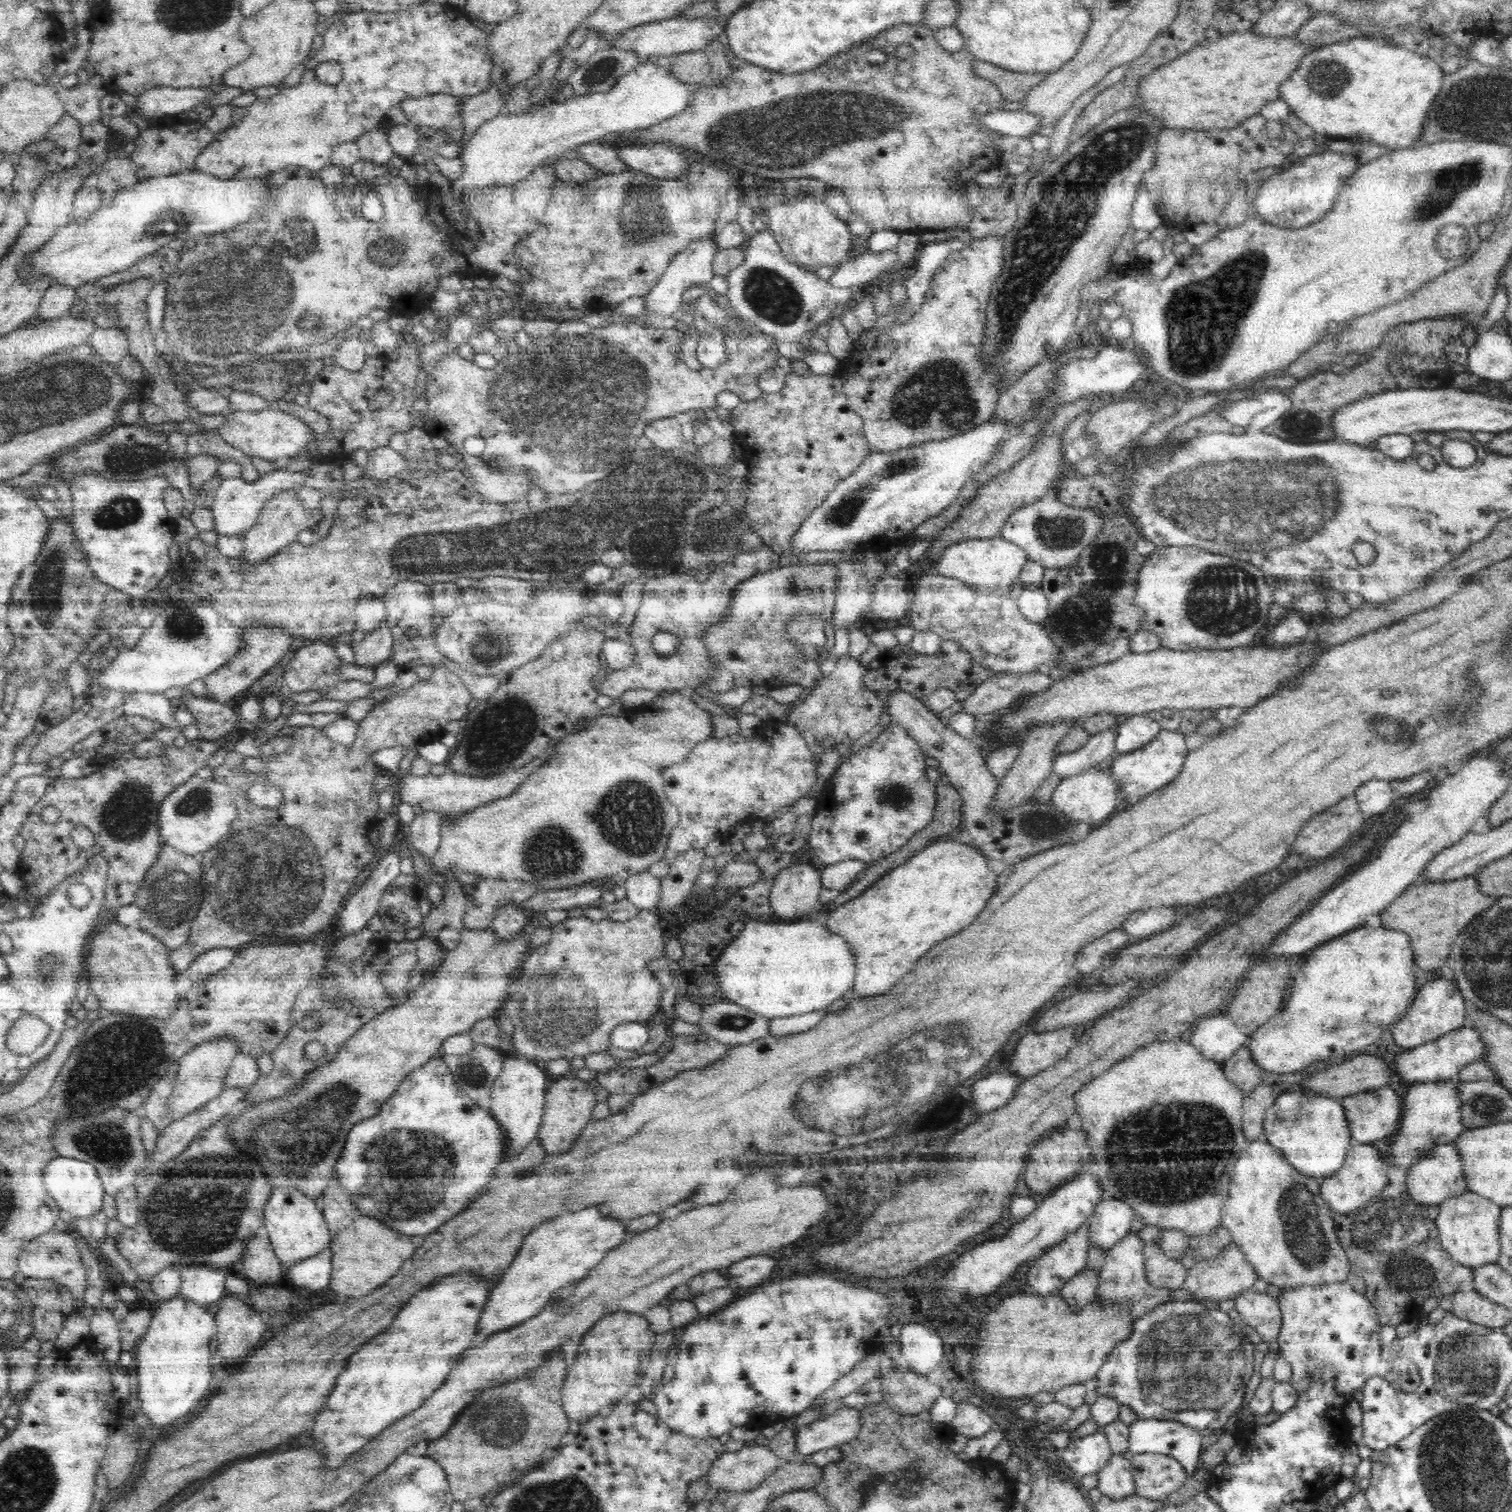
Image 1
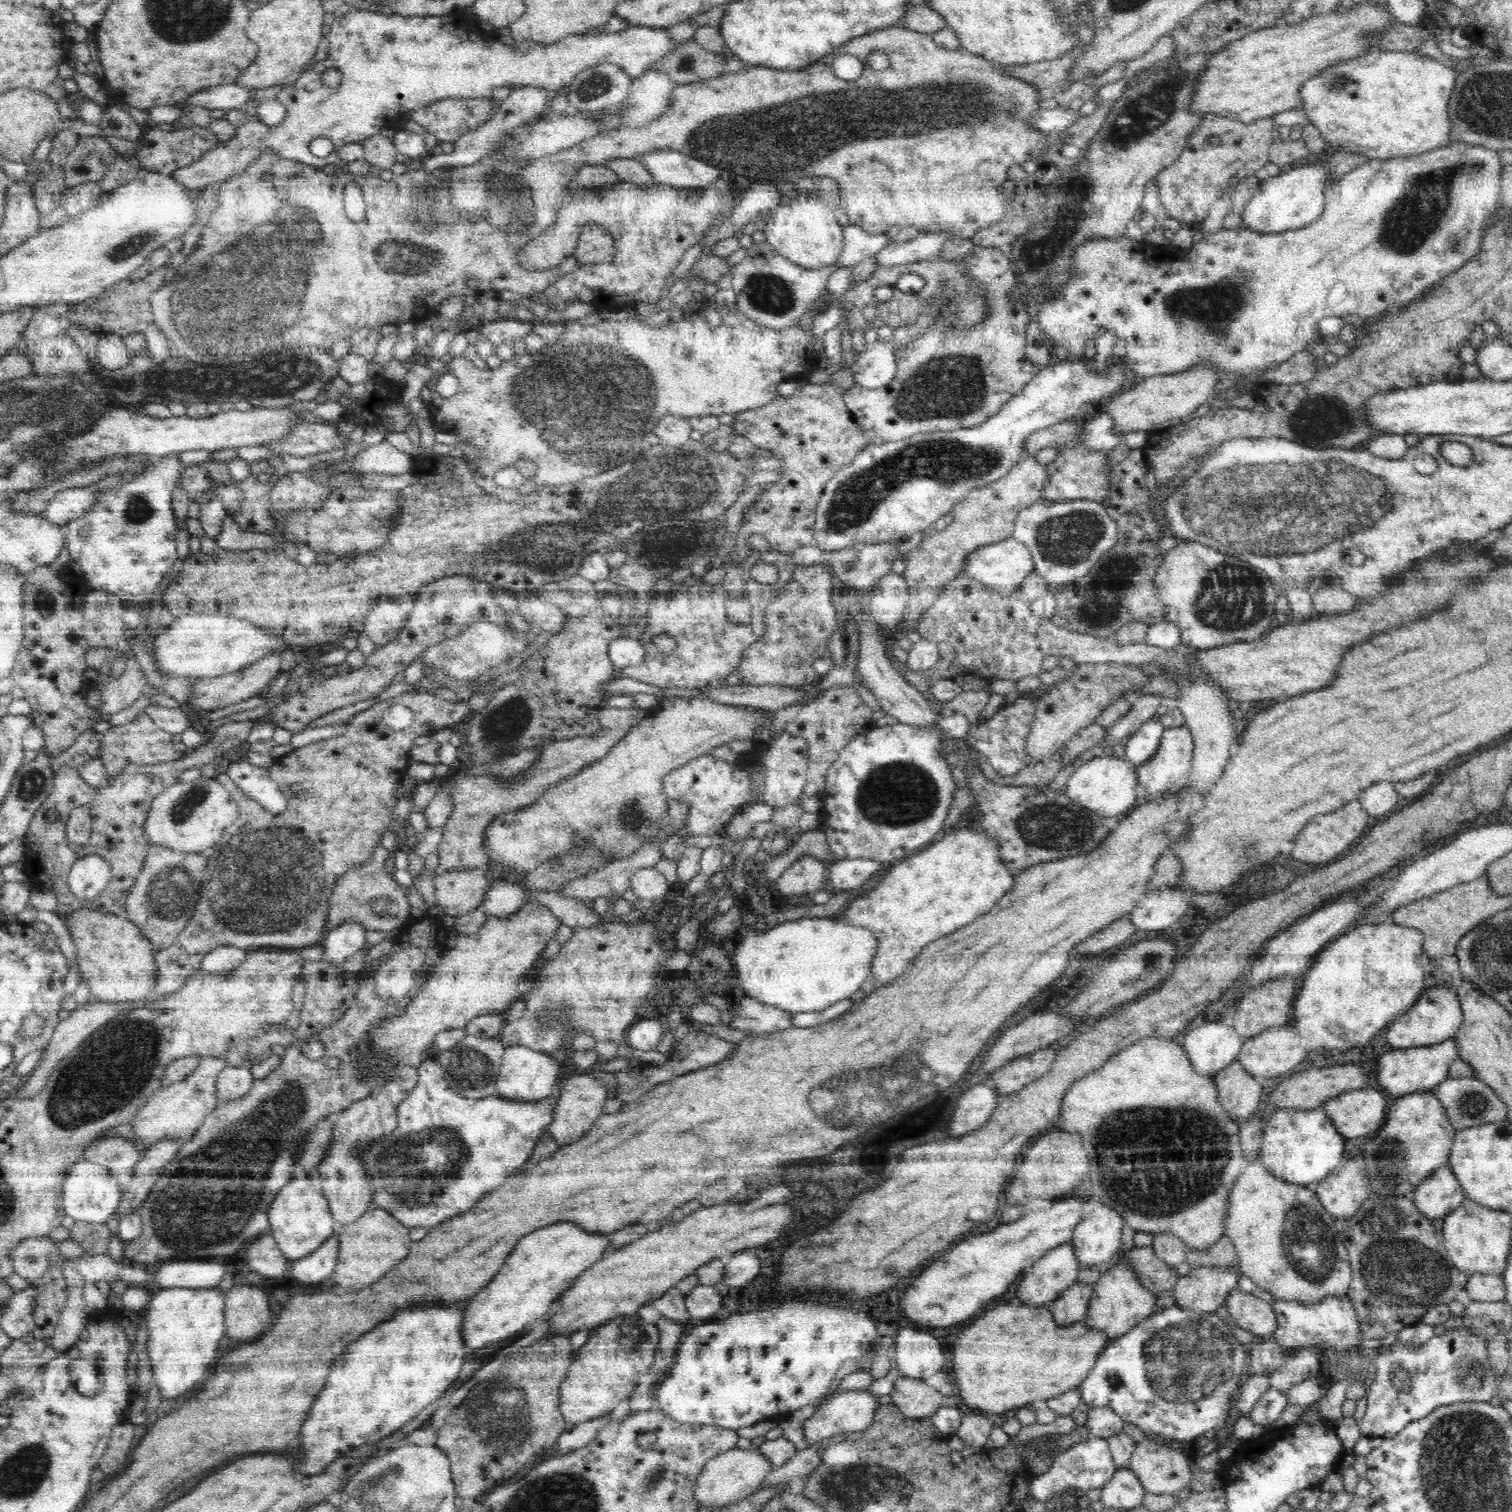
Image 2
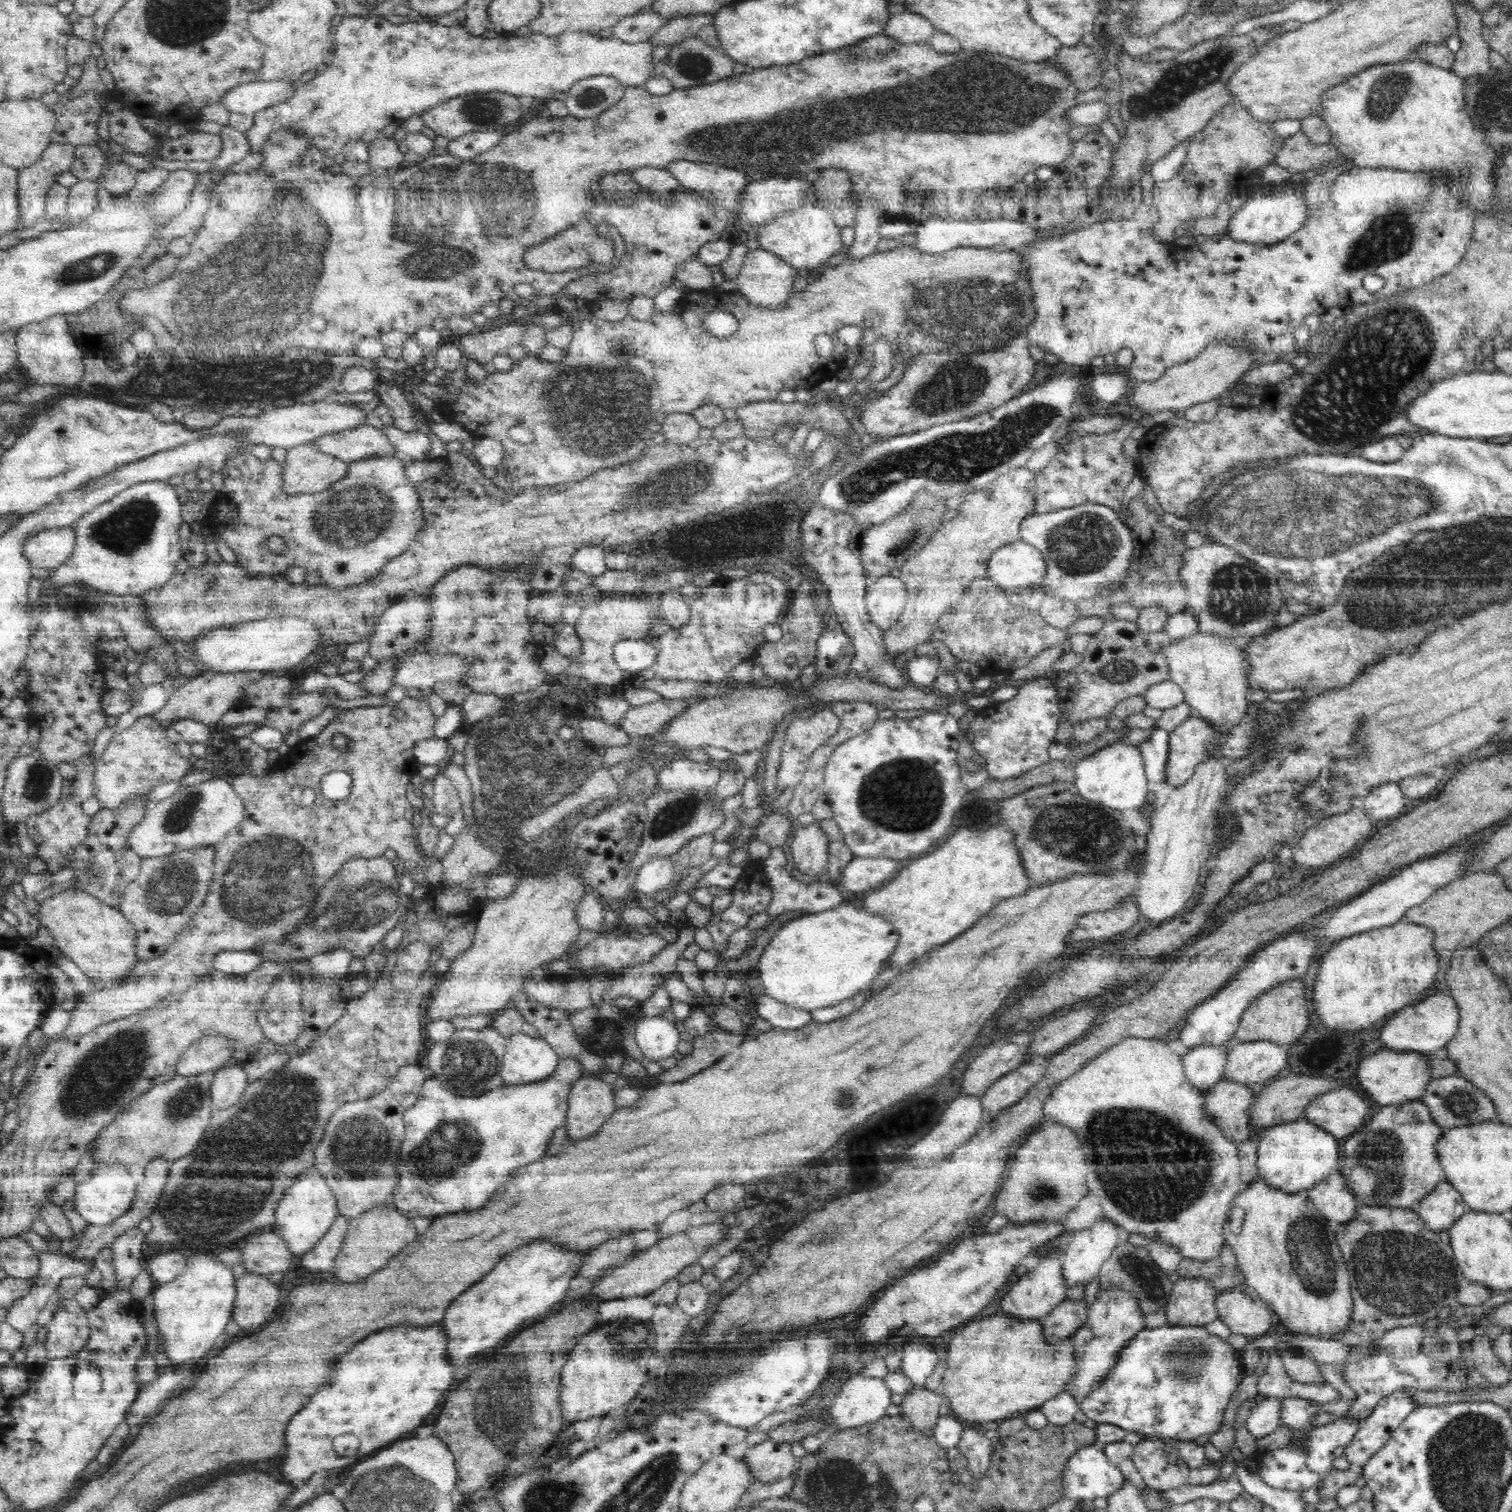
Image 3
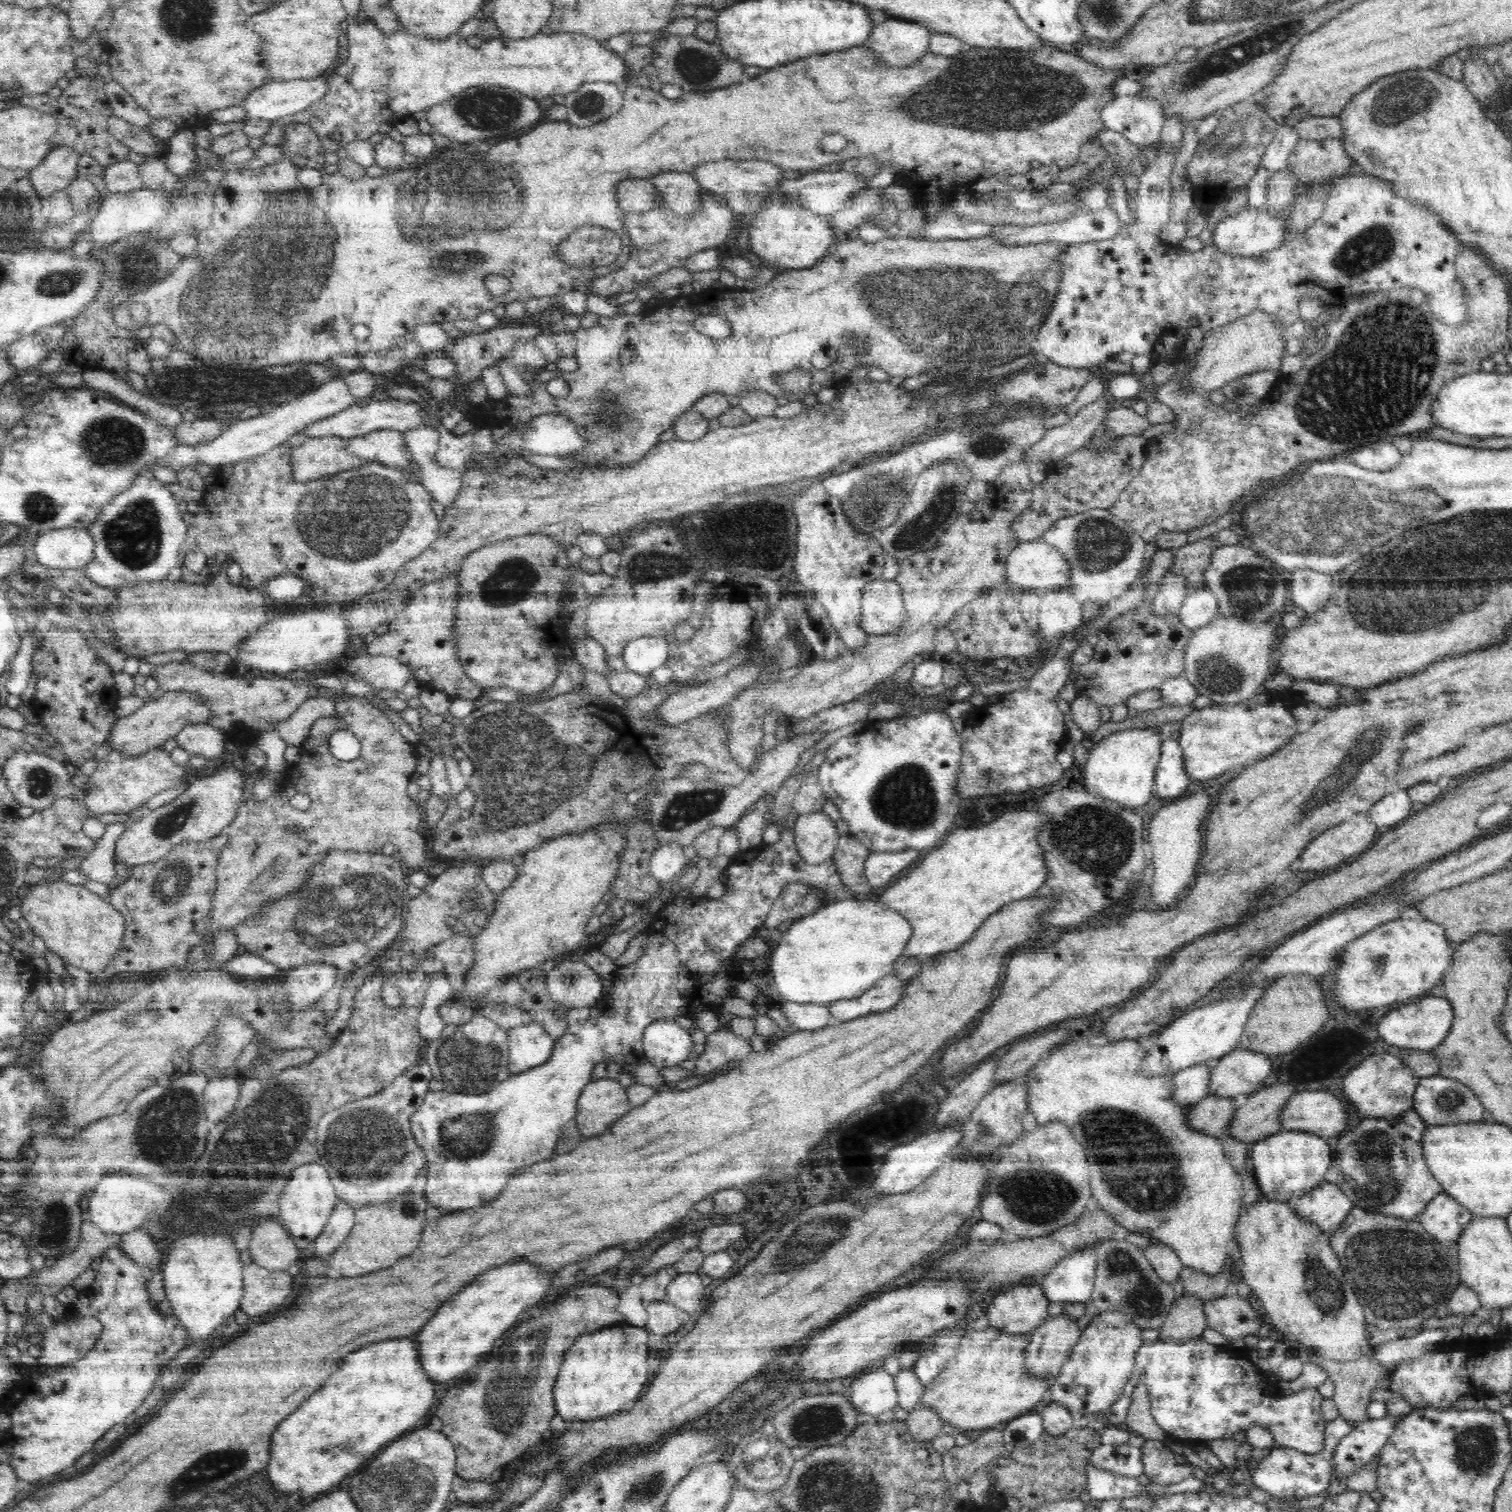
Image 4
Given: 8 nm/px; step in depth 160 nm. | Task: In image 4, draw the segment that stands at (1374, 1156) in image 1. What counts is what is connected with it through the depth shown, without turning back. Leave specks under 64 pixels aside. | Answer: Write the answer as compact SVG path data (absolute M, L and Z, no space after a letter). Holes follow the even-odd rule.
M1325 1180L1292 1202L1292 1208L1296 1209L1302 1219L1316 1223L1326 1234L1340 1228L1354 1207L1352 1200L1336 1183Z

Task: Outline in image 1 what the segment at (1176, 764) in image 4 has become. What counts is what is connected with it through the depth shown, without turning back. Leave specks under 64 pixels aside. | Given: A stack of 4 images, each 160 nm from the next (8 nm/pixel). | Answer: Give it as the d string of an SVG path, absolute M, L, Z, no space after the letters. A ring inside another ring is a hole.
M1131 715L1120 723L1115 736L1116 754L1124 754L1142 748L1160 732L1160 723L1144 715Z

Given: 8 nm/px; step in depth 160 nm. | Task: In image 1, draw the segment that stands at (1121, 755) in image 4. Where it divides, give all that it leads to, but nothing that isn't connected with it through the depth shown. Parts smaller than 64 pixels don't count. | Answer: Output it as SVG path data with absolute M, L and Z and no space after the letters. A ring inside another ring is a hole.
M1092 766L1080 774L1062 779L1056 786L1050 801L1056 810L1063 812L1071 821L1098 822L1108 818L1112 812L1116 812L1116 805L1120 804L1121 798L1118 795L1119 786L1120 783L1109 775L1109 770Z

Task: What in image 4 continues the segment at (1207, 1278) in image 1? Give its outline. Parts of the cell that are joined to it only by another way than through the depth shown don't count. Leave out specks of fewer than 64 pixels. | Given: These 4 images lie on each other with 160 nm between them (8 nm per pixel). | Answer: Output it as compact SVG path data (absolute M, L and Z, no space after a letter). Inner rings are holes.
M1196 1295L1179 1296L1172 1303L1158 1338L1162 1341L1181 1341L1200 1337L1207 1328L1205 1303Z

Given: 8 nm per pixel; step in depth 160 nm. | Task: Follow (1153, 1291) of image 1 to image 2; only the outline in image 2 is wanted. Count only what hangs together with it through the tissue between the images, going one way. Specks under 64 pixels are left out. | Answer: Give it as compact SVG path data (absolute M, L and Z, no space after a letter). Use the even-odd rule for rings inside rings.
M1121 1257L1113 1261L1115 1264L1108 1269L1093 1285L1092 1298L1089 1304L1088 1314L1085 1318L1086 1325L1106 1333L1108 1343L1127 1333L1141 1320L1147 1319L1154 1313L1156 1295L1144 1288L1136 1273L1132 1271L1129 1260Z

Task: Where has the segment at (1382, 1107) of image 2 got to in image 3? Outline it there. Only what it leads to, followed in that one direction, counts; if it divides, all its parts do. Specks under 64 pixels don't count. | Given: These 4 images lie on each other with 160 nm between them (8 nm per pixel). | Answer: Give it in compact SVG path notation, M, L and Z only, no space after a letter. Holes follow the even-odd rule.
M1340 1088L1316 1096L1306 1108L1304 1120L1338 1139L1354 1134L1371 1115L1370 1102L1362 1094L1350 1088Z

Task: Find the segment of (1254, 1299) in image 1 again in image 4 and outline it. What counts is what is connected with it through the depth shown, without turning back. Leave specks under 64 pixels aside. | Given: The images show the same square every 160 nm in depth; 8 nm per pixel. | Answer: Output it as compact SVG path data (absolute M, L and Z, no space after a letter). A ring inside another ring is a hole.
M1235 1292L1207 1301L1204 1304L1204 1313L1206 1313L1207 1327L1217 1330L1228 1341L1254 1334L1262 1326L1263 1321L1266 1320L1265 1315L1254 1309L1249 1298L1244 1299Z

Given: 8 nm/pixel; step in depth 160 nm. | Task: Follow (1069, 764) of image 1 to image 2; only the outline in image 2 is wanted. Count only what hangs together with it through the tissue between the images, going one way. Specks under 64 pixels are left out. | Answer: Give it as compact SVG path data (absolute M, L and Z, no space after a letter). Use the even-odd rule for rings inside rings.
M1140 693L1132 697L1130 710L1111 727L1105 729L1105 737L1102 741L1110 746L1116 746L1124 736L1130 736L1132 732L1140 728L1141 724L1149 721L1163 699L1165 698L1159 694Z

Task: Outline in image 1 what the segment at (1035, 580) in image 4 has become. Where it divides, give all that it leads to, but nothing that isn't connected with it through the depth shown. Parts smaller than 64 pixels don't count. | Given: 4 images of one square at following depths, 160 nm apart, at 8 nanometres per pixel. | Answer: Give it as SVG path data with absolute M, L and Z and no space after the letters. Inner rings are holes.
M1000 536L990 540L966 540L952 544L944 550L944 556L940 556L935 563L923 570L923 574L949 576L962 580L972 586L984 586L984 588L998 588L1002 584L1012 584L1019 577L1028 555L1012 542L1003 540Z

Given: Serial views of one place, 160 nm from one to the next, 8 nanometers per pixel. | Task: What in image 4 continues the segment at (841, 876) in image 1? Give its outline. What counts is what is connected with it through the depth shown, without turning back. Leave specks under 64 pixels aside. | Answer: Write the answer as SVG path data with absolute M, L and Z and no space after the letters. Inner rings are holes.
M904 850L900 852L874 852L870 853L864 861L865 881L873 888L886 885L910 864L914 864L920 856L918 850Z

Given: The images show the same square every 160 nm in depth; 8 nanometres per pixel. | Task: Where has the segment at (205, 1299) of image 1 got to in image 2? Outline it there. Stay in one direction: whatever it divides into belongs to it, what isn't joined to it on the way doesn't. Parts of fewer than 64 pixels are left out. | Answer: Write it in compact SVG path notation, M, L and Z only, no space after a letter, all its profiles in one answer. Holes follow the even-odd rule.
M166 1260L152 1269L157 1285L166 1288L193 1288L206 1290L218 1286L228 1270L220 1262L206 1260Z

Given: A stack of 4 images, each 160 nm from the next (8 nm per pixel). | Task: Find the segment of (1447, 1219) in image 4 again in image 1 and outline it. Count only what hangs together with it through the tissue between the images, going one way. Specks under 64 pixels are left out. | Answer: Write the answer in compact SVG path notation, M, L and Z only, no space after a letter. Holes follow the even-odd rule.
M1448 1143L1431 1148L1427 1152L1427 1155L1415 1161L1407 1170L1405 1185L1407 1186L1410 1196L1417 1203L1426 1206L1439 1206L1444 1200L1468 1191L1466 1179L1464 1178L1464 1169L1462 1169L1462 1161L1460 1161L1460 1153L1458 1153L1456 1143Z

